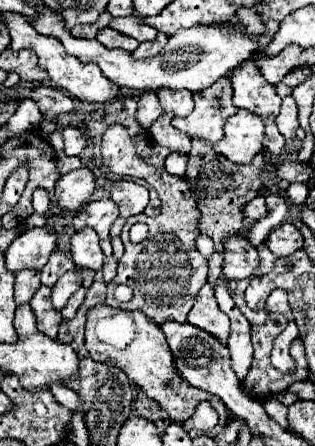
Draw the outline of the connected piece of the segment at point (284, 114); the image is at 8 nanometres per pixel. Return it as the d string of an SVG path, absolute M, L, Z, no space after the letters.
M285 97L283 99L283 105L281 105L281 113L277 117L277 127L279 127L279 133L285 137L285 147L293 147L293 141L296 138L297 127L299 127L299 121L297 121L297 107L295 107L295 101L293 97Z

